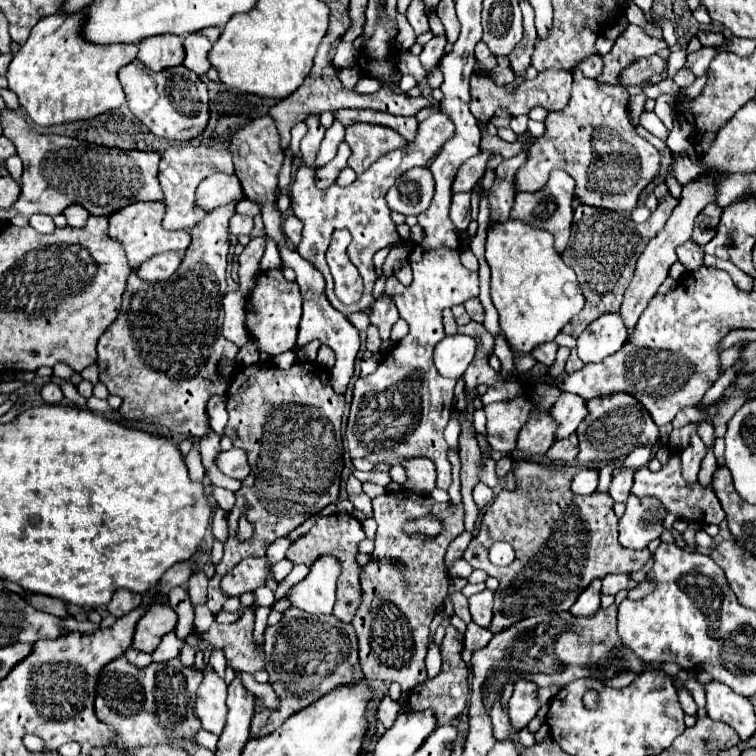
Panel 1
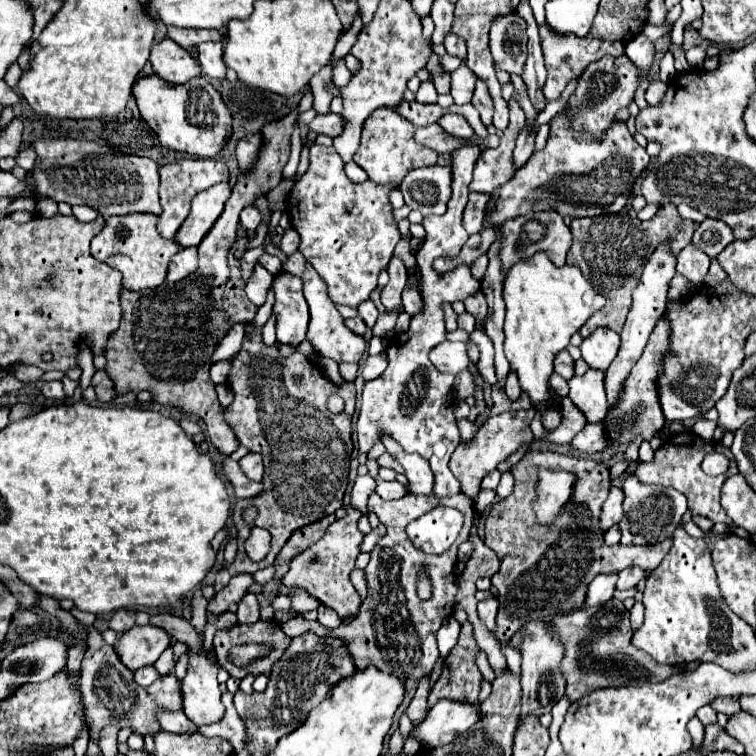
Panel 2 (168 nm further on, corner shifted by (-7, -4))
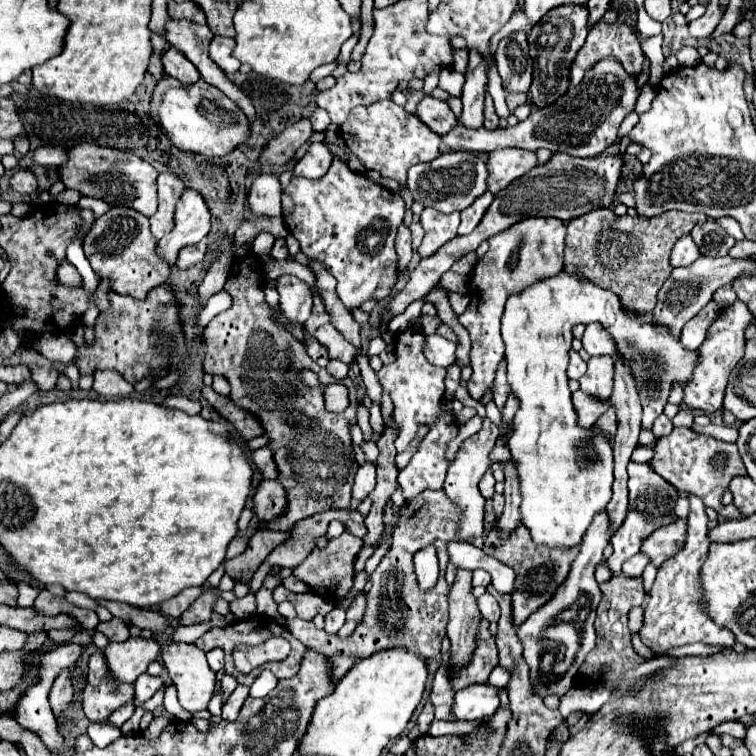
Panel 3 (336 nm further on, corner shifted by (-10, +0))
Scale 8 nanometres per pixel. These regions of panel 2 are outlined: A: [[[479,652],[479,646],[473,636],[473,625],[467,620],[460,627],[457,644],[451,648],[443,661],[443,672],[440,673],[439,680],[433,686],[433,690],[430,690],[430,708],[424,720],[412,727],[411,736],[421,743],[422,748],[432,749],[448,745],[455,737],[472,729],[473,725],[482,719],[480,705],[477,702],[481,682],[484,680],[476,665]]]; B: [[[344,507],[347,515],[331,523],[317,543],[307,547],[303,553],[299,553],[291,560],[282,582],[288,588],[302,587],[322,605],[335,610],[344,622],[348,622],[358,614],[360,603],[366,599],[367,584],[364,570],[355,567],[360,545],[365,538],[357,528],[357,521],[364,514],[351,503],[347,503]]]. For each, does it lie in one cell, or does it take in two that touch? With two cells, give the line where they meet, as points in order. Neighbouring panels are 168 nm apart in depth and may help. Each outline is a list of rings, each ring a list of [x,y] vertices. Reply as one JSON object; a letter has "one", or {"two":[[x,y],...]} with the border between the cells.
{"A":{"two":[[477,703],[441,698],[430,708]]},"B":{"two":[[355,567],[349,574],[349,580],[361,601]]}}

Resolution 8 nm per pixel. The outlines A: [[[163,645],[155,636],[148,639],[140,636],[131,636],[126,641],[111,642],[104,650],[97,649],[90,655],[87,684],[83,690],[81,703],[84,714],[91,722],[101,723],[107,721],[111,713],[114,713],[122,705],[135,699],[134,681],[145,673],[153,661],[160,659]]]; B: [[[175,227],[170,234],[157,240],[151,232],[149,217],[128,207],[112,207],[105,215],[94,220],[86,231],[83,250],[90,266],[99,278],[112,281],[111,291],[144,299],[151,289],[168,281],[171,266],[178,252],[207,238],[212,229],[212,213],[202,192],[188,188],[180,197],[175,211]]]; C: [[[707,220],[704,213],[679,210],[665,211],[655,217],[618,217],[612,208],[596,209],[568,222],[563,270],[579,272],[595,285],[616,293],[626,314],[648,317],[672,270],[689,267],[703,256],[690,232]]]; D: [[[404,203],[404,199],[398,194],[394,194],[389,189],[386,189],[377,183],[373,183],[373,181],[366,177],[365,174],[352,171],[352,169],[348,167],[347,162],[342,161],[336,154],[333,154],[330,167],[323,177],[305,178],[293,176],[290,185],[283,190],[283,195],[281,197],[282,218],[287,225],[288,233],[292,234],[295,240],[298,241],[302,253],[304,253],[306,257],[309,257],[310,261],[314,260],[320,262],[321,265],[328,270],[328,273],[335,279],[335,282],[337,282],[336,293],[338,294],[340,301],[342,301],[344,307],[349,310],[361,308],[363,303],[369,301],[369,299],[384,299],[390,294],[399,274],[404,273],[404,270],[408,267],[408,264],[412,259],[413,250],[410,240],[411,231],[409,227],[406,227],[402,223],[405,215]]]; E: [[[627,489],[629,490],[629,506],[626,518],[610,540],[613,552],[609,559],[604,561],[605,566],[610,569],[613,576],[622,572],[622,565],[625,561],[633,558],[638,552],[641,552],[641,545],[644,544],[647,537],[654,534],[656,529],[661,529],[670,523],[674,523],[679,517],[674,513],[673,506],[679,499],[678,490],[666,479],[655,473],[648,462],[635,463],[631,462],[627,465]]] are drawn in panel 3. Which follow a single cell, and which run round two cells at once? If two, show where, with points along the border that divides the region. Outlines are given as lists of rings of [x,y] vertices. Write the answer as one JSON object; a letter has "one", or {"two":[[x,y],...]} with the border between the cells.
{"A":{"two":[[103,650],[102,654],[107,662],[110,675],[117,681],[132,684]]},"B":{"two":[[157,240],[156,251],[171,265]]},"C":{"two":[[689,235],[685,234],[682,236],[671,248],[669,263],[674,268]]},"D":{"two":[[402,223],[394,237],[396,270],[399,273]]},"E":"one"}

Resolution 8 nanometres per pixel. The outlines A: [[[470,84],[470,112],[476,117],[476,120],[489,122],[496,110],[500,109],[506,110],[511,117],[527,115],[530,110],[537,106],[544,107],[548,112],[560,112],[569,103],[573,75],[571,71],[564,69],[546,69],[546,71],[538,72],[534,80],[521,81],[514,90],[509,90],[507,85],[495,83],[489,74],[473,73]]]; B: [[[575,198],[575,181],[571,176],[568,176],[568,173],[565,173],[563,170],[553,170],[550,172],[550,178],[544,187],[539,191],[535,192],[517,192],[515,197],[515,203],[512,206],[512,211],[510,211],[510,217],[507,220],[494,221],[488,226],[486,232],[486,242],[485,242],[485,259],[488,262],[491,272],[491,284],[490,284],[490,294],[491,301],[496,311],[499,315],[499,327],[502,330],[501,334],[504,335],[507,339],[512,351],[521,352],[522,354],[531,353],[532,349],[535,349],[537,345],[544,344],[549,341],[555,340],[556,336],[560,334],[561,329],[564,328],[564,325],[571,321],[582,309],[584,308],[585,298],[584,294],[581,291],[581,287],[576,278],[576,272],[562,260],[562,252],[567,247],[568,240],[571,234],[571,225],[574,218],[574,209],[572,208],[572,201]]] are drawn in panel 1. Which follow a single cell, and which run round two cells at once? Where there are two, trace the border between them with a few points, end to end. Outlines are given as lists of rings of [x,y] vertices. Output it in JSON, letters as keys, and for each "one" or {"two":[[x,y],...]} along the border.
{"A":"one","B":{"two":[[510,217],[523,220],[534,227],[546,229],[554,238],[554,248],[560,254]]}}

